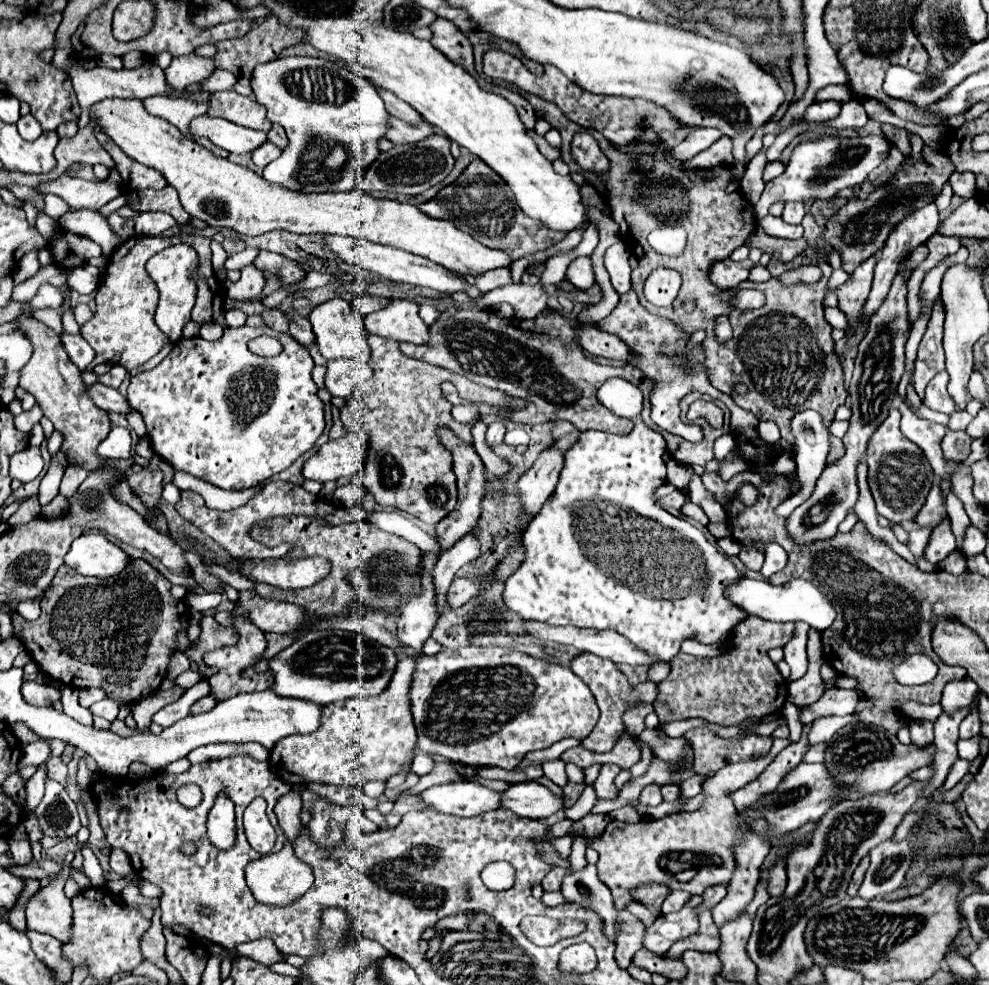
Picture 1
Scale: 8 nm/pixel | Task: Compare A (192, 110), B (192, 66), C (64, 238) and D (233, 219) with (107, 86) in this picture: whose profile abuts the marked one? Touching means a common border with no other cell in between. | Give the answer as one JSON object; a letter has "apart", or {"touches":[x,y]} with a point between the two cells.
{"A":{"touches":[177,97]},"B":{"touches":[169,84]},"C":"apart","D":{"touches":[111,97]}}

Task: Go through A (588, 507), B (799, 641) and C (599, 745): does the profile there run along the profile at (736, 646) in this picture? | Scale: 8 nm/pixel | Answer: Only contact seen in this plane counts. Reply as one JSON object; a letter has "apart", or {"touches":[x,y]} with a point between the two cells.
{"A":{"touches":[734,628]},"B":{"touches":[792,636]},"C":{"touches":[656,696]}}

